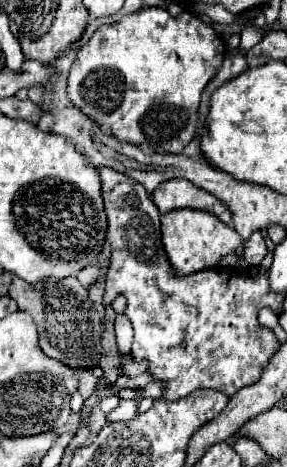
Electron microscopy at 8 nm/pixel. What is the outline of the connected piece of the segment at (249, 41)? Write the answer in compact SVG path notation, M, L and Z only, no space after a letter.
M243 29L241 32L241 44L240 48L243 51L248 51L251 47L255 46L264 36L264 32L261 30L255 31L255 29Z

